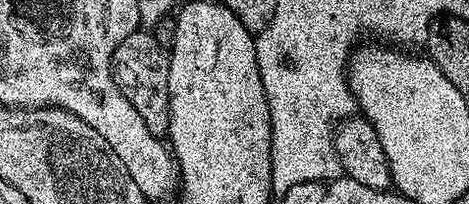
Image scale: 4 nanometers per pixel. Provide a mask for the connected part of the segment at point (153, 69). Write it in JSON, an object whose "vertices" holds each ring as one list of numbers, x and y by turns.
{"vertices":[[140,28,131,34,111,53,111,76,121,88,125,100,137,108,137,116,145,120,145,128,153,136,166,139,169,135,169,64,171,55,146,29]]}

